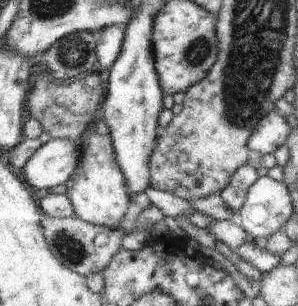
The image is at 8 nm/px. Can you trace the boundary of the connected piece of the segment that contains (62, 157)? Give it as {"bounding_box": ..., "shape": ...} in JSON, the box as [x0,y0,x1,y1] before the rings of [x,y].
{"bounding_box":[22,139,81,190],"shape":[[[50,139],[33,152],[22,168],[25,184],[32,190],[50,190],[66,184],[81,159],[81,140]]]}

